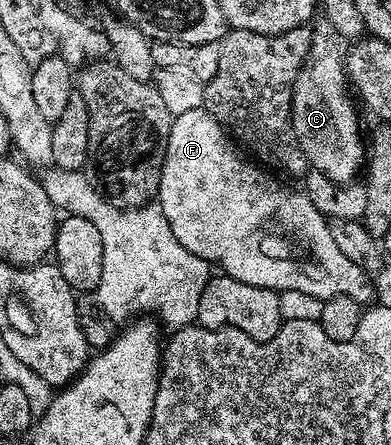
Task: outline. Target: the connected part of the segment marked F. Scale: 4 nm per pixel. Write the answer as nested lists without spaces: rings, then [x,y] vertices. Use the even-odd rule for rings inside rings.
[[[207,109],[186,111],[186,115],[173,117],[160,176],[158,204],[182,247],[213,266],[221,265],[227,276],[254,287],[306,291],[306,295],[321,299],[346,295],[355,301],[367,302],[372,293],[368,286],[369,276],[346,259],[342,251],[338,251],[332,225],[314,207],[314,203],[310,203],[307,193],[275,181],[272,178],[275,176],[259,164],[243,161],[235,148],[237,146],[230,140],[224,126],[218,124]]]

